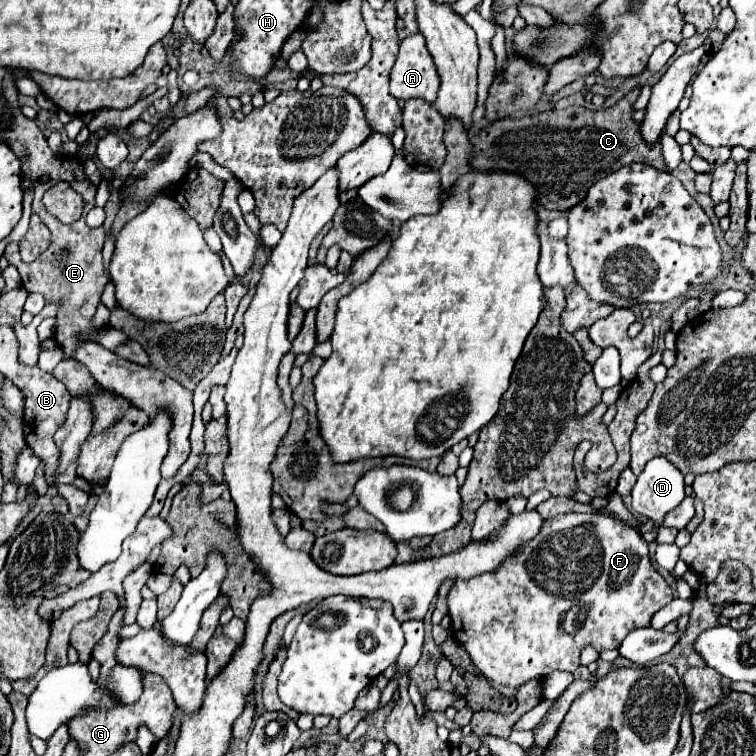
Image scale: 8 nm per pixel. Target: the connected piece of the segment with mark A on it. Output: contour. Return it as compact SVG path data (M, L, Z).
M420 33L406 37L400 43L400 53L390 73L390 93L398 101L424 99L434 103L438 87L440 77L426 49L424 37Z

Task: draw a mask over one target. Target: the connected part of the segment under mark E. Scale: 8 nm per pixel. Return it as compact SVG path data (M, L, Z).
M44 183L38 187L38 193L34 193L34 201L32 201L32 211L42 219L42 223L46 223L46 227L52 233L52 241L50 247L34 261L34 263L24 263L20 259L20 253L16 249L16 243L8 243L6 245L6 253L4 257L18 267L18 273L22 277L22 285L28 293L40 293L44 295L46 303L60 303L56 315L57 326L54 333L54 339L62 345L64 353L70 355L74 351L76 345L80 345L84 341L79 337L81 333L92 333L94 328L91 321L94 317L94 311L97 310L100 303L100 295L108 283L108 275L104 271L104 263L102 263L102 245L104 245L104 237L106 231L102 227L92 229L86 225L86 213L94 207L94 199L88 199L90 195L86 195L86 207L84 207L84 215L72 223L72 225L64 225L60 223L56 217L52 217L44 205L42 205L42 193L48 189L48 183Z

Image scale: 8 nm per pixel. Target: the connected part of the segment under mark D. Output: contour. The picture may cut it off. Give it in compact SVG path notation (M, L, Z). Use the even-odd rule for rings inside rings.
M666 457L648 461L632 489L632 509L654 521L654 532L644 535L645 541L653 541L649 537L654 539L666 511L672 511L682 499L684 475Z

